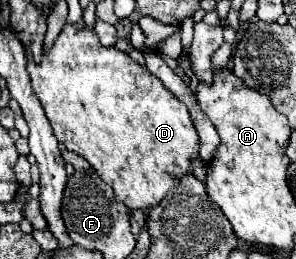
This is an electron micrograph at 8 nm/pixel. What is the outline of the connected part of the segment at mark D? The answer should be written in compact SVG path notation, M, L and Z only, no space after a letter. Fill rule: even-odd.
M64 24L52 48L42 50L40 64L28 60L28 74L32 90L38 96L58 142L86 158L102 180L114 188L116 200L124 202L128 208L154 208L184 174L192 172L190 158L198 154L198 136L196 128L192 128L188 108L184 108L184 104L180 104L180 100L176 100L146 66L134 62L116 46L104 48L92 28Z

